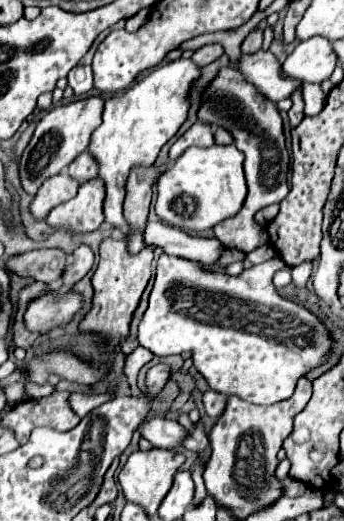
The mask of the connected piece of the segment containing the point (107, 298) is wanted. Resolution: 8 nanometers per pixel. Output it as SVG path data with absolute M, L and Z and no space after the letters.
M103 239L99 245L99 263L91 277L93 303L87 315L81 319L79 329L95 331L107 337L109 351L119 347L121 339L129 335L131 315L137 309L141 293L145 291L149 277L151 277L151 261L153 261L153 251L149 247L141 249L137 255L131 255L127 251L125 239Z

